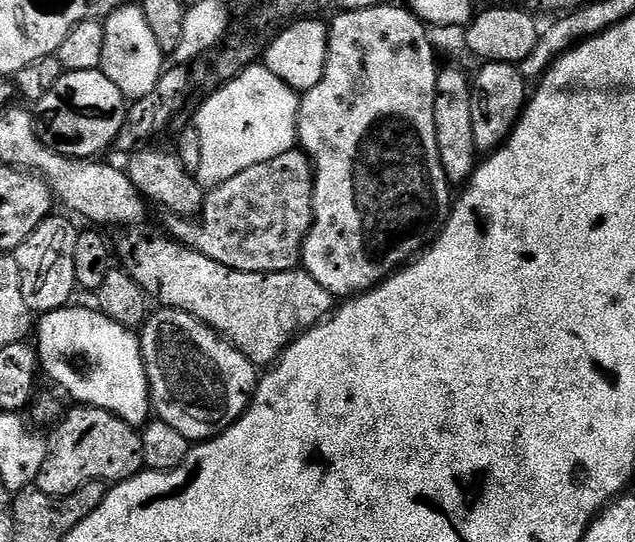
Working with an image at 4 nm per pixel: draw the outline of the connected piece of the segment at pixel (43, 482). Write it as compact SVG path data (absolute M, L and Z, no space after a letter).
M80 404L72 408L65 419L62 417L52 427L53 435L48 435L45 459L37 473L37 489L47 492L47 496L62 498L88 482L116 484L142 473L143 444L134 427L103 408Z

